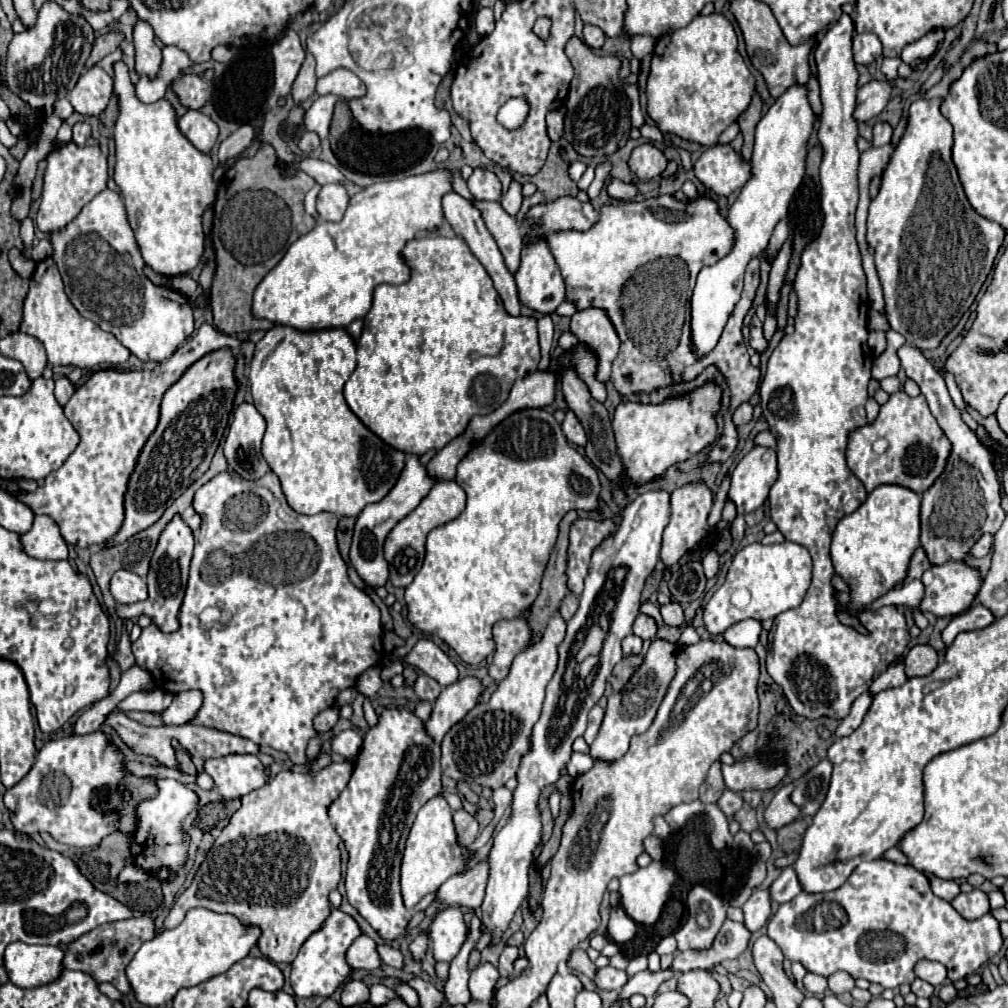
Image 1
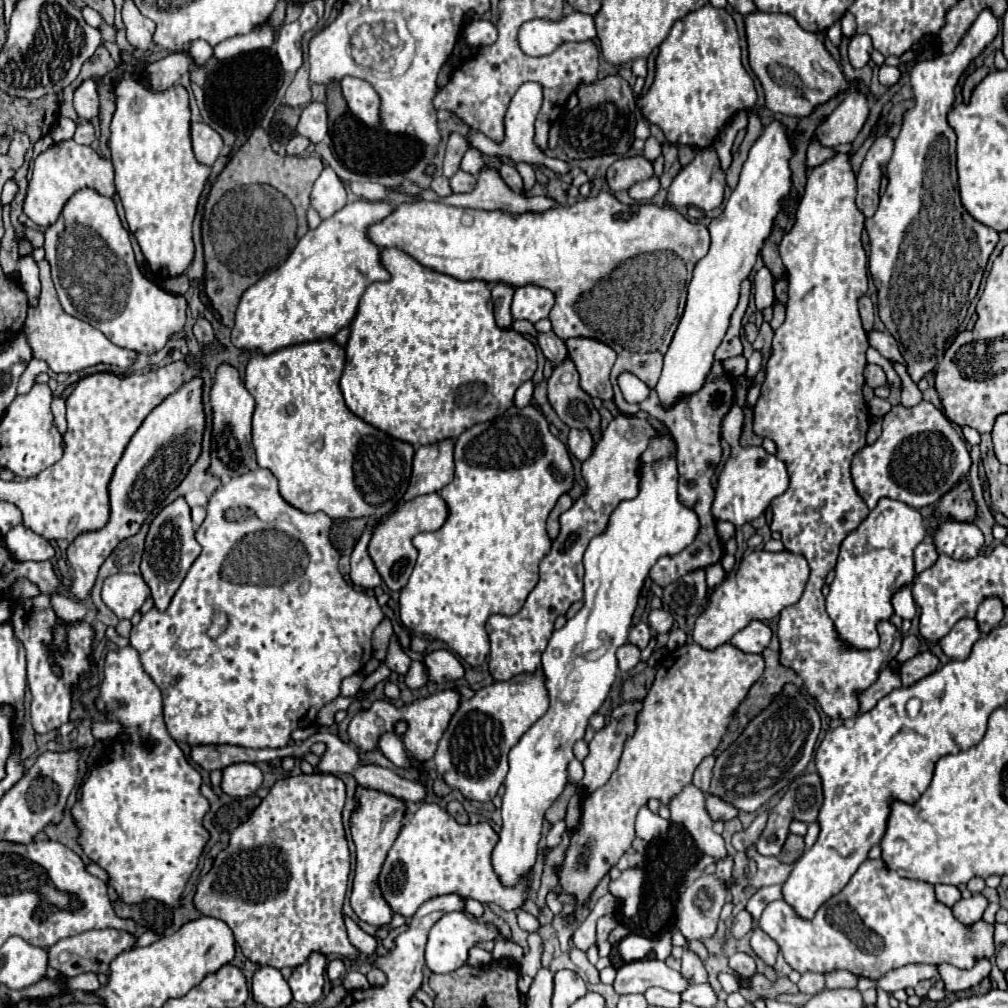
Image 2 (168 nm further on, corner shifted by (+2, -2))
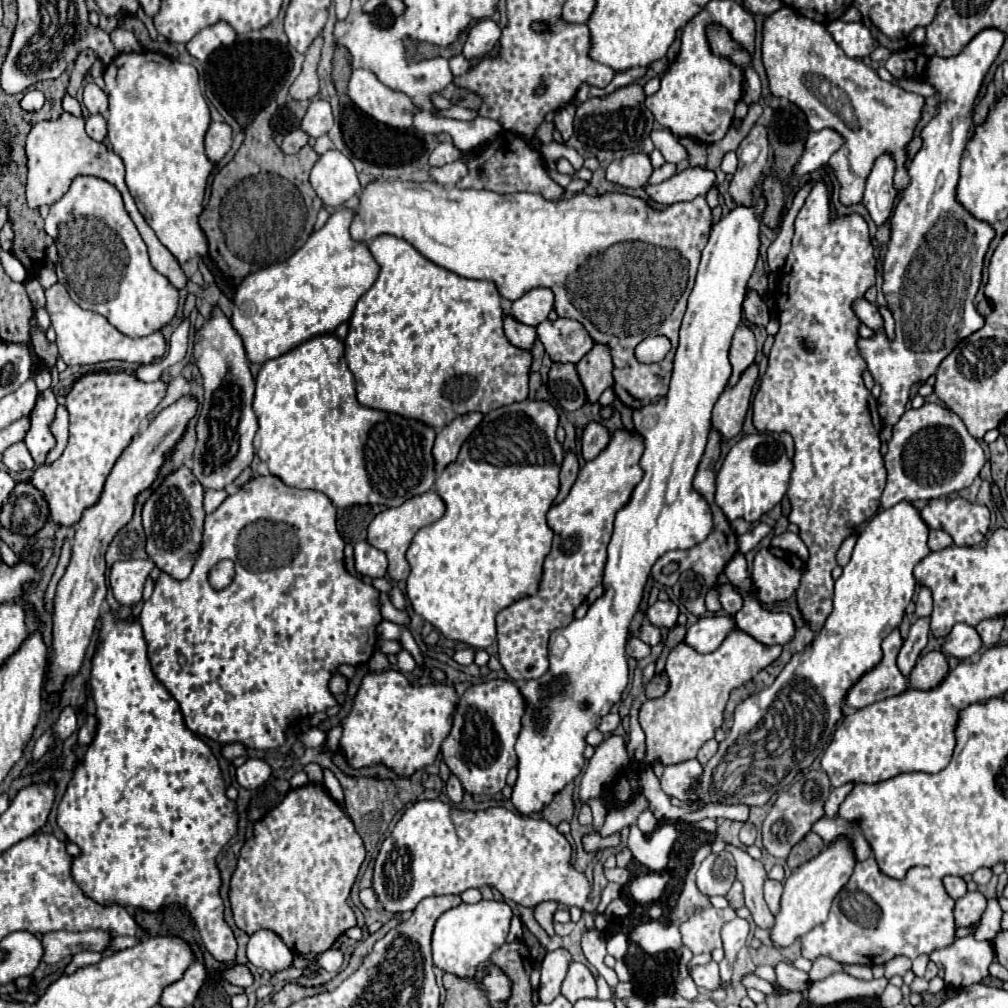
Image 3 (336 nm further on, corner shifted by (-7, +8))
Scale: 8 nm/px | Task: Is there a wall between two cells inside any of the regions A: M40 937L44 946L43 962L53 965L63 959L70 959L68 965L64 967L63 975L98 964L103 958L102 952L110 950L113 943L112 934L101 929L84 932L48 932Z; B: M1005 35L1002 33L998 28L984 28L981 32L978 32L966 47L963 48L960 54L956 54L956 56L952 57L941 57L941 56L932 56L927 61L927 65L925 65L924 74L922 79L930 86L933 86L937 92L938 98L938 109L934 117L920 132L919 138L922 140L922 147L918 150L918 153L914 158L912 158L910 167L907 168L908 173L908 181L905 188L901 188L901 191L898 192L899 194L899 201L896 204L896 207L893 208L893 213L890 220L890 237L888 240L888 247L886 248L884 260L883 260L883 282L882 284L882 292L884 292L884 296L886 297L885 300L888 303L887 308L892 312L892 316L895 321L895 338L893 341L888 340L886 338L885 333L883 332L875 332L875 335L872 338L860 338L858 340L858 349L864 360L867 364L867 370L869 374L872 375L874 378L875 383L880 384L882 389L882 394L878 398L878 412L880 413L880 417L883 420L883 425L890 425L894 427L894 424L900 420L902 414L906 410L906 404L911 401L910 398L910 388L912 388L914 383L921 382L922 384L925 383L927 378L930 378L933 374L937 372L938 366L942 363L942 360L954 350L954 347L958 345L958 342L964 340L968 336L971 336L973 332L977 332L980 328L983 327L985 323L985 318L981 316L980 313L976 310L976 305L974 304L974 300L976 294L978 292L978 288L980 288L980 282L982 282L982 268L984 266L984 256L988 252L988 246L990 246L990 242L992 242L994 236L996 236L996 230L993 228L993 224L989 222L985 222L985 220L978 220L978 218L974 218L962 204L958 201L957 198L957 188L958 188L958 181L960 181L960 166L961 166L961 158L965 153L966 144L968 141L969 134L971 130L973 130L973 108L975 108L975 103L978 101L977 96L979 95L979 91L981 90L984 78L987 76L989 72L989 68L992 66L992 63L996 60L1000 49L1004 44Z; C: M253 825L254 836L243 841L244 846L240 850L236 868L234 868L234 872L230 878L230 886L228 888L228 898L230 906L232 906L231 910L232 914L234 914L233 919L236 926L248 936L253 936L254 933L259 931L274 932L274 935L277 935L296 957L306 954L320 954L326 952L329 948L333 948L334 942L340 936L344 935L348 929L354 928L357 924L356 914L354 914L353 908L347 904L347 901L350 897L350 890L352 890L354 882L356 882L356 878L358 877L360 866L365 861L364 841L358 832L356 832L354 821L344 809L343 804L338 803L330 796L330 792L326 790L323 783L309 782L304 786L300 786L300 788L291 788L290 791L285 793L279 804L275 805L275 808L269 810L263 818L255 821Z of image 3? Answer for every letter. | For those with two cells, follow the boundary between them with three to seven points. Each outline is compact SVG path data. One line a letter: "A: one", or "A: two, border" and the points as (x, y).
A: two, border (101, 954), (98, 951), (82, 950), (69, 958)
B: one
C: one

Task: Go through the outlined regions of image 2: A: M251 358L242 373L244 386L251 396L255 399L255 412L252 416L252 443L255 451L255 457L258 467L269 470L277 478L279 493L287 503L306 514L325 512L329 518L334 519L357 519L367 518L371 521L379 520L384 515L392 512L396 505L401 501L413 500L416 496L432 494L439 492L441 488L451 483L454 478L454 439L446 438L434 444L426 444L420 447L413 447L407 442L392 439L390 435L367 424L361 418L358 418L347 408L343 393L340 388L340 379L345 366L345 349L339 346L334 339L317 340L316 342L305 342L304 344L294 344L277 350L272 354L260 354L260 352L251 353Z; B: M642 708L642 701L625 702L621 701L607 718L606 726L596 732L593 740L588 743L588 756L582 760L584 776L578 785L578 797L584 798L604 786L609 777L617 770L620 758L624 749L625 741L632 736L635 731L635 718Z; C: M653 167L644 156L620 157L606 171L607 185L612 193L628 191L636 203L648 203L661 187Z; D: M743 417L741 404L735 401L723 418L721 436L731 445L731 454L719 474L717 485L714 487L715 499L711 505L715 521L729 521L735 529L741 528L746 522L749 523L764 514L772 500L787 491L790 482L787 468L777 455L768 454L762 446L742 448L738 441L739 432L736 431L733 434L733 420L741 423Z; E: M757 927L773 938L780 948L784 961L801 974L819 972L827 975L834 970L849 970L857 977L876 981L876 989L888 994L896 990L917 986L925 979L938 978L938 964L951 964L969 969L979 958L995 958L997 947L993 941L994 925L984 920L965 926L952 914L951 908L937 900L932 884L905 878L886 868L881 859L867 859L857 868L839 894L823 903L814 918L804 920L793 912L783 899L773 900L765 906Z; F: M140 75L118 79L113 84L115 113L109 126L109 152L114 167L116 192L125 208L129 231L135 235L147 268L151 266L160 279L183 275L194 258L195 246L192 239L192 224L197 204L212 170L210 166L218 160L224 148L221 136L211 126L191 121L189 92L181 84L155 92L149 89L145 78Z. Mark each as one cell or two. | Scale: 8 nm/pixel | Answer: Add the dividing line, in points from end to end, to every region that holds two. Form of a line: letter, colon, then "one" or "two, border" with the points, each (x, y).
A: two, border (416, 447), (412, 457), (410, 478), (401, 498), (402, 500)
B: one
C: two, border (653, 176), (637, 181), (628, 191)
D: one
E: two, border (935, 965), (930, 963), (909, 963), (889, 970), (876, 981)
F: two, border (192, 123), (190, 125), (190, 137), (194, 157), (199, 162), (209, 166)

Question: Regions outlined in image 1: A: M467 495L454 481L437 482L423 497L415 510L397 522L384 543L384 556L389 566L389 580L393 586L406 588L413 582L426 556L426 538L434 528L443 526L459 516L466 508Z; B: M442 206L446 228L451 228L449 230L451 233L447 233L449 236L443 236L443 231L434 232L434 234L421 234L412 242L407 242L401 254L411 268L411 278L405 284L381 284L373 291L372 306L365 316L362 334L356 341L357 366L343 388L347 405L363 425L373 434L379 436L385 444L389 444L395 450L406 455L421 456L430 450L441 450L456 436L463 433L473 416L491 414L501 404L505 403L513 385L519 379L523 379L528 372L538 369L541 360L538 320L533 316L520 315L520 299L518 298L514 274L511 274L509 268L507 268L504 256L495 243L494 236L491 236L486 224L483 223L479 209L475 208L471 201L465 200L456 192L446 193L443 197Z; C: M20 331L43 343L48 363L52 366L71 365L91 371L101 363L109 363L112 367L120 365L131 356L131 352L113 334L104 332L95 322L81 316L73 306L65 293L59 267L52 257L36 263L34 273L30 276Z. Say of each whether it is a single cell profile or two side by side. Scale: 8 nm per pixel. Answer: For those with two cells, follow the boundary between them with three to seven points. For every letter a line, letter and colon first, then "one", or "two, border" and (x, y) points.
A: one
B: two, border (450, 233), (458, 235), (482, 265), (502, 300), (503, 306), (512, 315), (519, 315)
C: one

